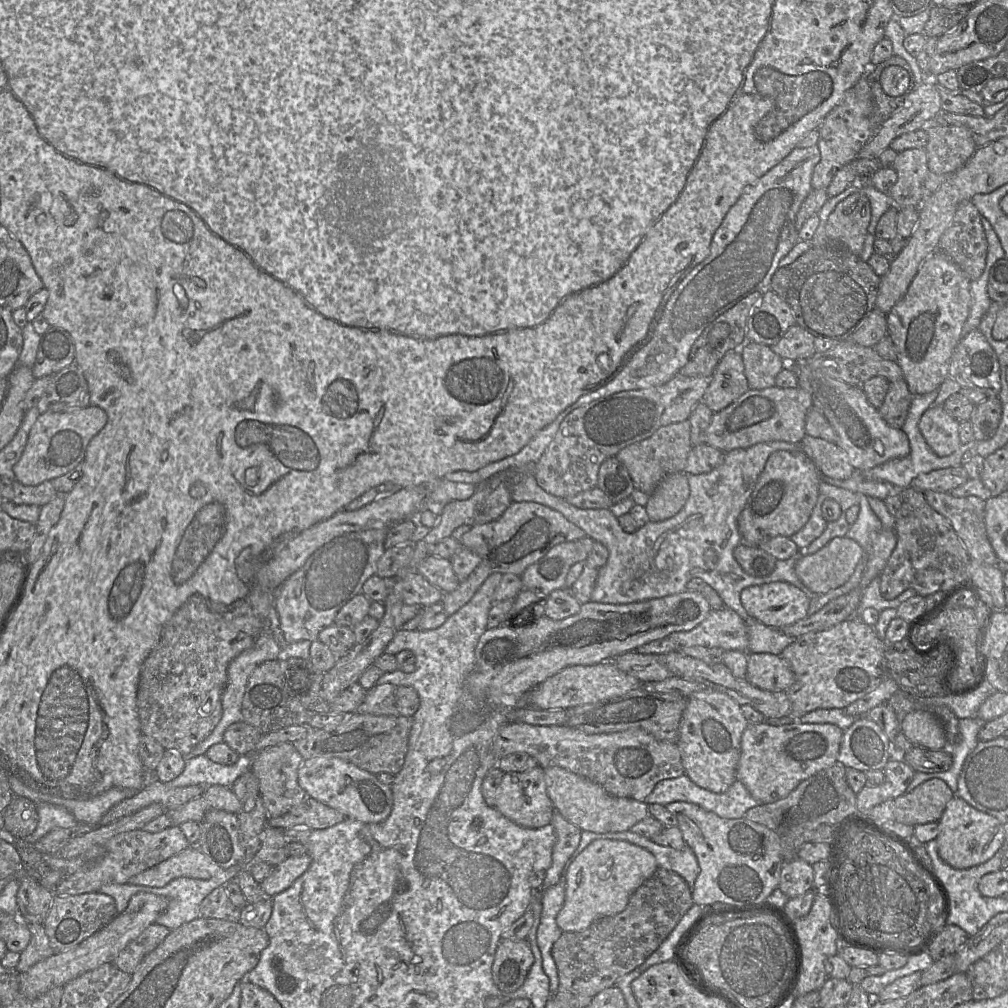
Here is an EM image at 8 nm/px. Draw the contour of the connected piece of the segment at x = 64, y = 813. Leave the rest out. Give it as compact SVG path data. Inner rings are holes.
M38 803L38 825L26 839L34 844L48 832L57 828L72 828L79 824L76 818L64 807L50 803Z

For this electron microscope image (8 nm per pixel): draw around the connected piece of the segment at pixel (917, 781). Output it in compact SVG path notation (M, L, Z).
M965 718L959 720L959 741L949 747L952 765L946 772L922 773L915 772L905 793L912 792L925 781L939 779L946 783L954 795L958 788L958 777L966 757L979 743L978 733L986 722L979 718Z

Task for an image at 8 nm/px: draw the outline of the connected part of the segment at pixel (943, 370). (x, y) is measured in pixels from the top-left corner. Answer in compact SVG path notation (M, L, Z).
M941 252L928 256L920 265L905 296L886 314L888 335L912 396L937 390L948 377L949 362L962 338L971 305L971 281Z

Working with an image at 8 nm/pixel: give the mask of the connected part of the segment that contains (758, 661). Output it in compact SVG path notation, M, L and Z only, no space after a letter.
M756 653L748 655L746 679L760 689L779 692L795 682L795 675L780 655Z

